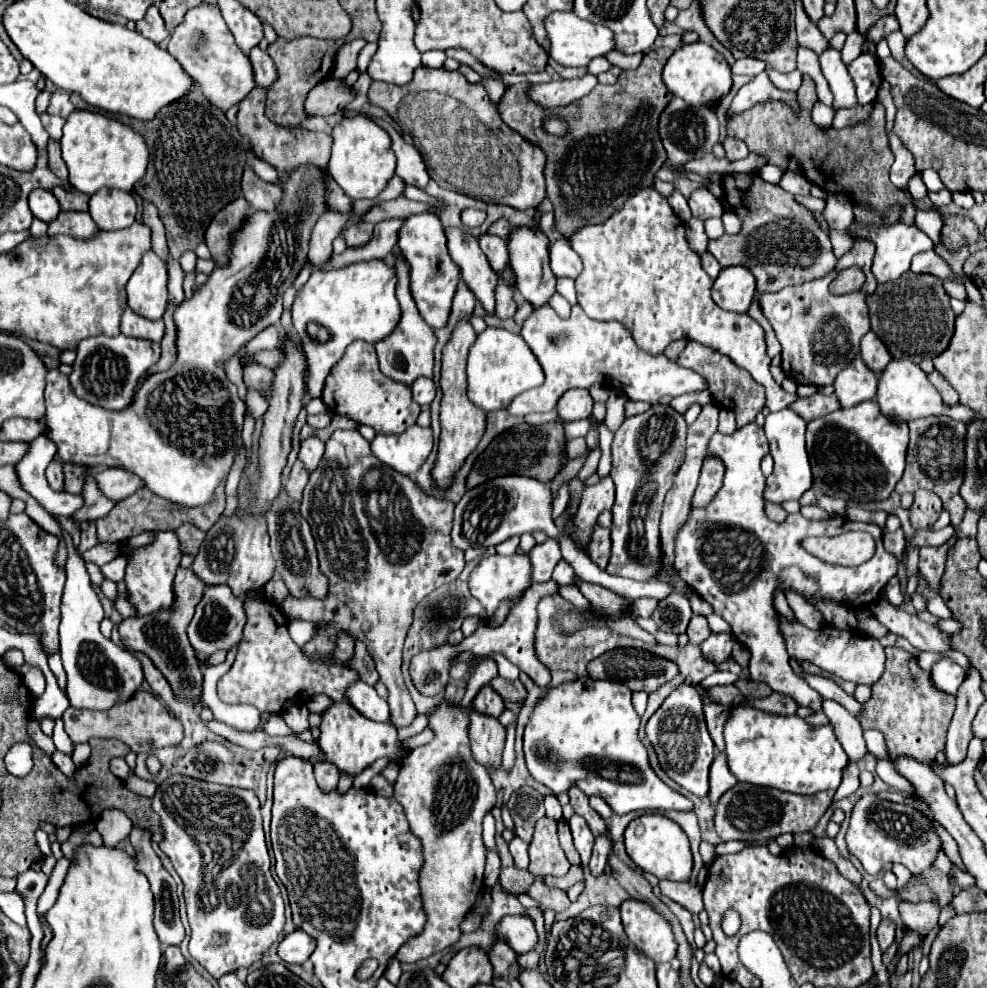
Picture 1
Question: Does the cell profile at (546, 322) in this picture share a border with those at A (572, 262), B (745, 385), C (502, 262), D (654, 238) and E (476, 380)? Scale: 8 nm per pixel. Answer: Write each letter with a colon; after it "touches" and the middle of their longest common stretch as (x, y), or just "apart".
A: apart
B: touches (694, 371)
C: apart
D: touches (623, 324)
E: touches (539, 364)

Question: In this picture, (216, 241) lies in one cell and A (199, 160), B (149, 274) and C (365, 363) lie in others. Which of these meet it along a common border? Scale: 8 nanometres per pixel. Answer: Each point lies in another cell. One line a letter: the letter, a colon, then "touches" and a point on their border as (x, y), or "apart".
A: touches (215, 213)
B: apart
C: apart

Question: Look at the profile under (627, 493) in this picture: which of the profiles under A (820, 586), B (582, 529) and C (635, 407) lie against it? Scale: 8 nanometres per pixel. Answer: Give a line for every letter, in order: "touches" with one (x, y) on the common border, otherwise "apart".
A: touches (682, 580)
B: touches (614, 491)
C: touches (639, 413)

